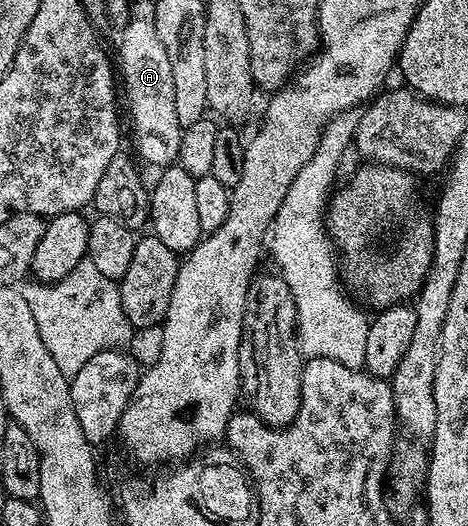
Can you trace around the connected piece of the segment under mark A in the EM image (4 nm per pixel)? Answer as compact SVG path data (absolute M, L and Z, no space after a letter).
M150 16L134 17L122 26L123 34L119 37L117 67L121 76L121 89L127 95L127 105L131 111L131 133L135 136L135 149L140 157L138 160L166 167L179 156L184 130L175 109L173 67L161 44L161 38L157 36L154 20Z

